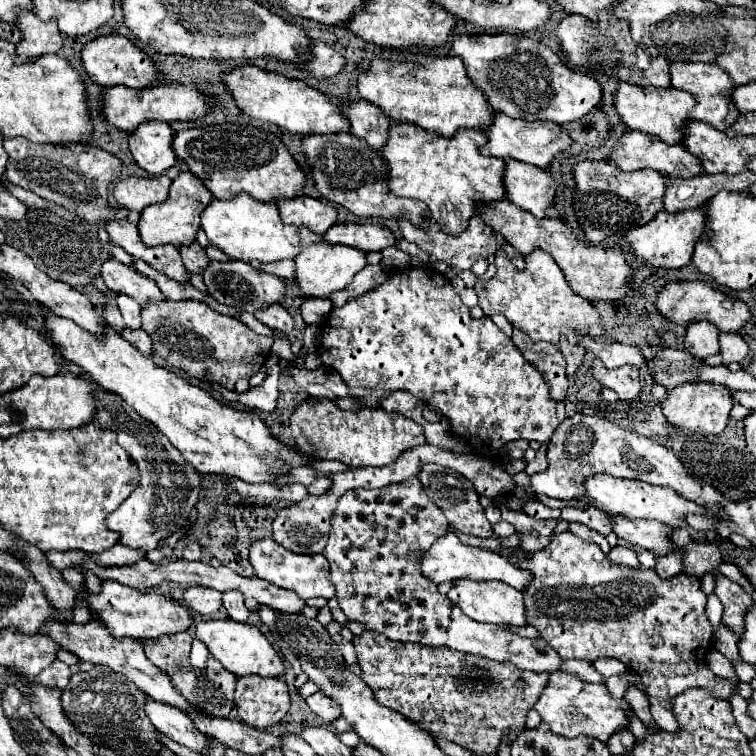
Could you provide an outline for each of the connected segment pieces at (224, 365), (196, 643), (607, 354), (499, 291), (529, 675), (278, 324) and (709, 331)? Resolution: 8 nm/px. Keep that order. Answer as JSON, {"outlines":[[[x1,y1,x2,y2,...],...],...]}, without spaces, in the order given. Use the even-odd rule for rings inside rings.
{"outlines":[[[199,300,147,302,141,310,143,330,153,340,153,358,159,366,171,366,189,378,213,380,227,390,235,390,239,378,251,378,263,368,271,354,273,338,255,334,239,318,225,316]],[[194,637,190,651,190,663,193,667,203,669,207,665,207,661,211,654,203,642]],[[579,338,577,342,579,346,591,346,595,356,601,358,601,362,611,370,611,368,619,368,623,364,631,364,631,366,641,366,645,362,643,354,633,348,633,346,625,346,625,344,619,344,619,342,613,342,613,344,599,344,591,338]],[[503,250,495,256,497,272,485,284,475,284,475,294,479,296,479,306,483,308,485,316,503,314,513,326,521,328,531,340,545,340,545,342,559,342,561,334,573,336,579,332,583,336,599,336,603,328,599,326,597,310,585,300,583,296,575,294,557,262,543,250,533,250,525,256,525,270,517,270]],[[371,630,355,636,353,644,363,670,361,678,383,706,397,710,435,740,451,740,477,754,493,752,501,734,525,728,527,712,549,680,549,674,519,670,507,662,447,646,397,642]],[[269,304,267,308,257,310,255,318,269,328,283,330,285,334,289,334,293,330,293,318,289,316,289,312,281,304]],[[707,320,691,322,685,328,685,348,687,348,687,352,691,352,693,356,699,356,699,358,705,358,709,354,717,354,719,352,717,334,719,334,719,330]]]}

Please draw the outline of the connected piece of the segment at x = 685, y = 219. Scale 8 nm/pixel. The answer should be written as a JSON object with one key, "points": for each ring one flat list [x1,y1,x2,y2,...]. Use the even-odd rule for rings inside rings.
{"points":[[661,210,651,222,645,226,633,228,631,232,625,234,627,246,631,254,653,268,681,268,691,262,693,246,699,240,701,232,705,230,705,214,701,210,683,210,677,214,669,214]]}

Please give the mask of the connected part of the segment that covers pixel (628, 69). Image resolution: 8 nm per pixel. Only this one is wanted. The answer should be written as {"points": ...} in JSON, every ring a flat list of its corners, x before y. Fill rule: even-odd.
{"points":[[611,10,603,12,603,18,599,20,569,14,559,22,555,34,561,42,561,48,569,56,569,66,599,80,601,90,617,90,619,82,629,82,635,86,669,86,669,62,663,56,647,60,639,58,627,26,619,18,615,18]]}

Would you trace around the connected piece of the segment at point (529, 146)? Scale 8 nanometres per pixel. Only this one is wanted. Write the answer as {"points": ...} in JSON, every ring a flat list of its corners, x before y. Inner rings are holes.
{"points":[[493,114,493,120,487,128,481,130,487,138,487,142,479,148,485,156,495,158,515,158,519,162,533,164,537,168,547,168,555,154,565,152,571,144,565,130,561,130,559,124,553,122,527,122,527,120,513,120,505,114]]}

